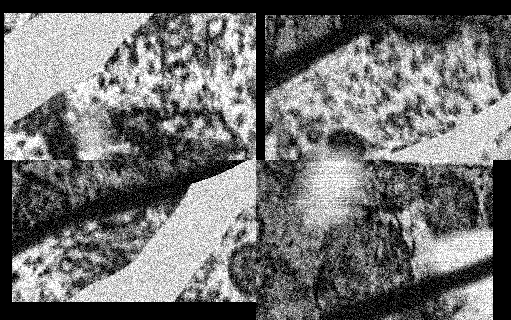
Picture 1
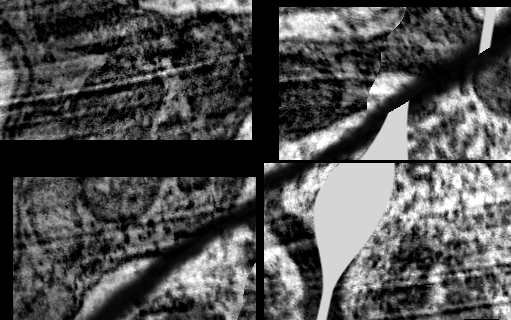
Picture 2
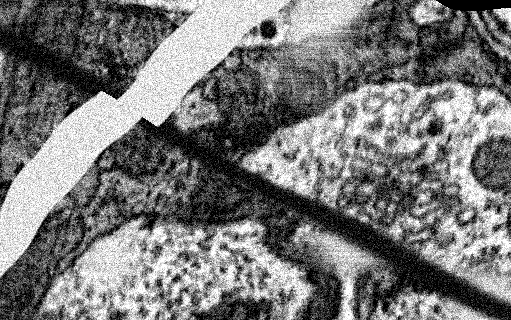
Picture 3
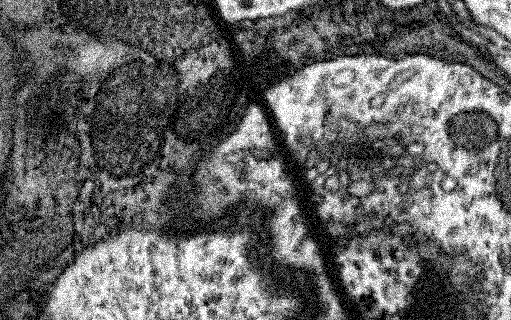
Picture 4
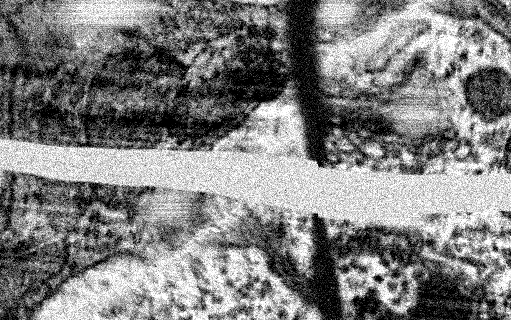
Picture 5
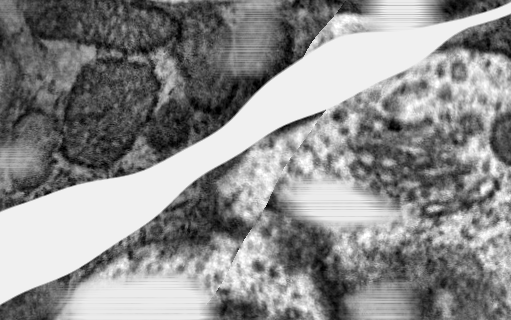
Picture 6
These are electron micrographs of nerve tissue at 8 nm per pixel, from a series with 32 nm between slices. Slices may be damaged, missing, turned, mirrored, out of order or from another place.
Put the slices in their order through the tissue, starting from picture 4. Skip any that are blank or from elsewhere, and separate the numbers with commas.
4, 5, 3, 1, 6, 2

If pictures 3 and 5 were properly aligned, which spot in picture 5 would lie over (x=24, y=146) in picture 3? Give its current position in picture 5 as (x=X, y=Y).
(x=40, y=207)

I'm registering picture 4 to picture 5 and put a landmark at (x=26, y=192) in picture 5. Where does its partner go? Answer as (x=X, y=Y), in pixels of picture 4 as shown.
(x=26, y=163)

